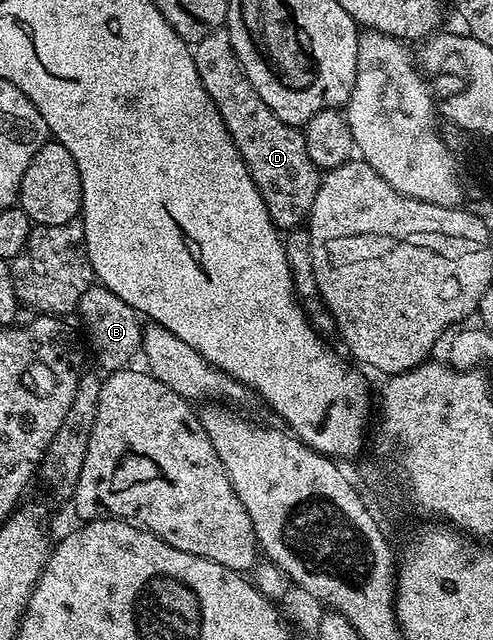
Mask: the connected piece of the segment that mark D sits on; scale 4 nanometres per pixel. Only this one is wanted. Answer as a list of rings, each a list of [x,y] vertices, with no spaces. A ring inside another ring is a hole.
[[[218,29],[203,37],[192,48],[192,53],[195,69],[199,73],[199,81],[203,81],[203,89],[207,89],[215,109],[219,109],[219,117],[223,117],[227,125],[227,133],[231,133],[231,141],[235,141],[235,149],[239,149],[241,159],[247,165],[263,201],[267,204],[267,213],[271,221],[285,233],[300,228],[309,218],[309,210],[317,196],[317,187],[323,178],[322,172],[308,156],[304,130],[279,121],[279,117],[275,117],[275,113],[267,109],[263,97],[255,93],[255,85],[247,81],[247,73],[243,73],[235,57],[228,30]]]

